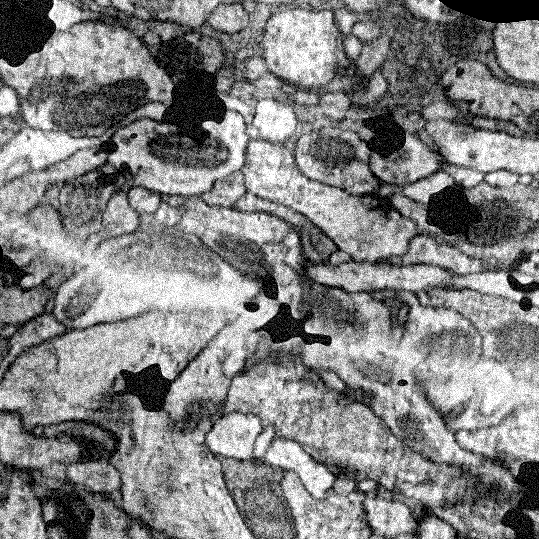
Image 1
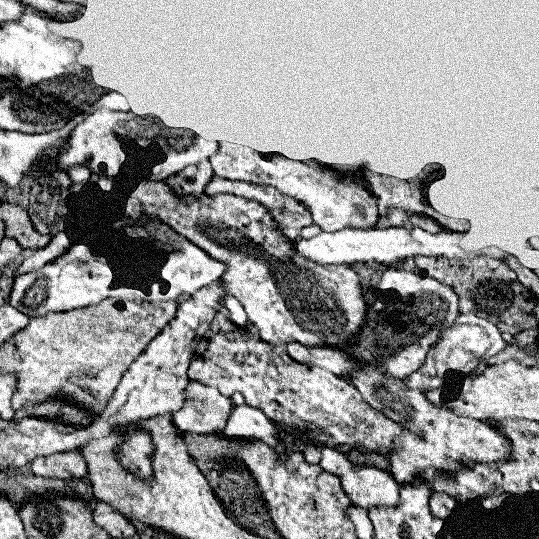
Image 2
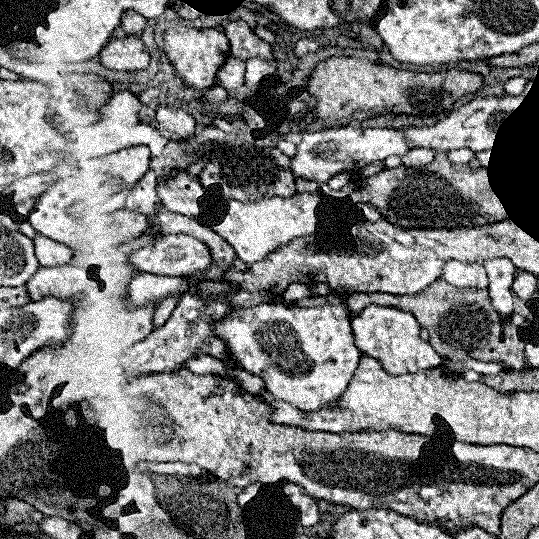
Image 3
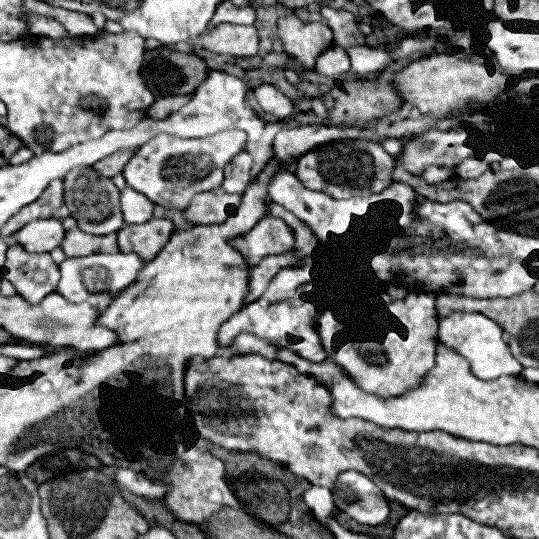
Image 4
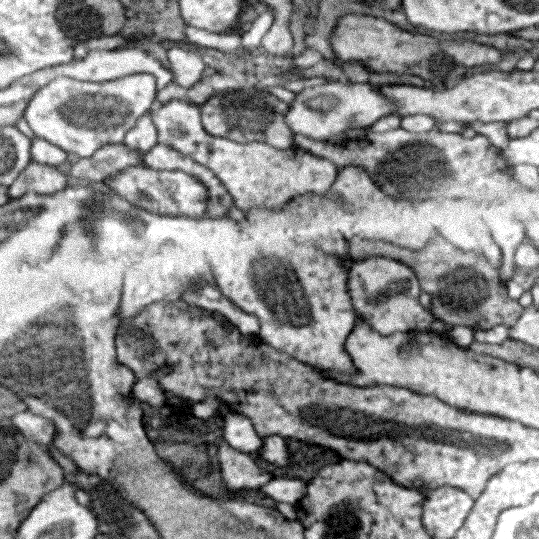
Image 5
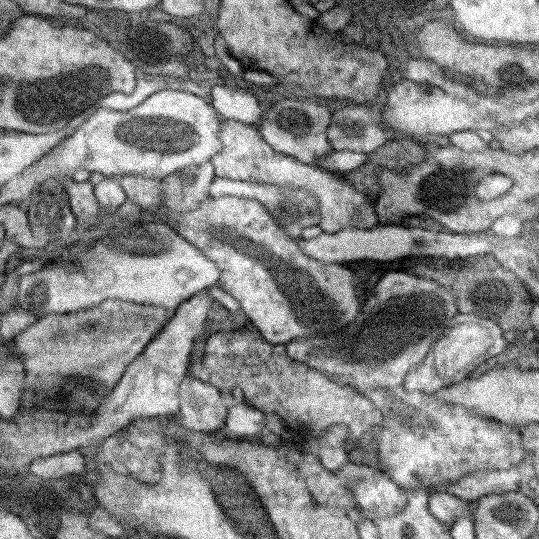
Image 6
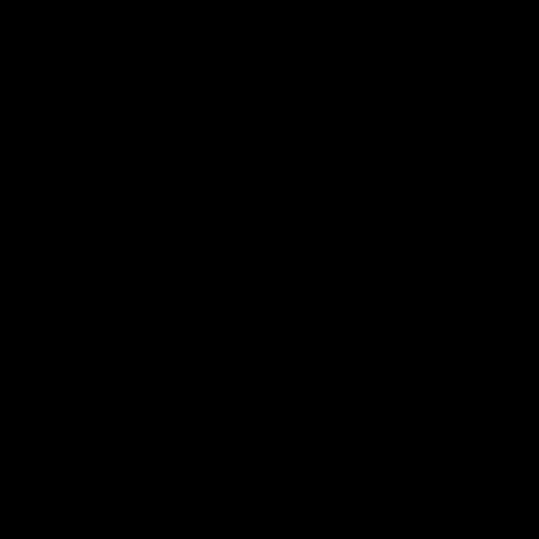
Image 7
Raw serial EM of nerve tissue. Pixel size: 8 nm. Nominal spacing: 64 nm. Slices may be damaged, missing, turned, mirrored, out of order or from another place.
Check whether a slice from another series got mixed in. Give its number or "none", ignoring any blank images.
none

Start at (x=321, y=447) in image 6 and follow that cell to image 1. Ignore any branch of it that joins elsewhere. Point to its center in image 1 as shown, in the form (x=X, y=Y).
(x=388, y=519)

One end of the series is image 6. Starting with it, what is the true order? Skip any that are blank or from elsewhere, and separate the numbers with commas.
6, 2, 1, 5, 3, 4

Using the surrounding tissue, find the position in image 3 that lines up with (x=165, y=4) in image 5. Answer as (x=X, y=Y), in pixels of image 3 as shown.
(x=152, y=70)

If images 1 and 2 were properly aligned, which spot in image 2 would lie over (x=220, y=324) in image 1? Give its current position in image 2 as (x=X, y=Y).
(x=175, y=305)

